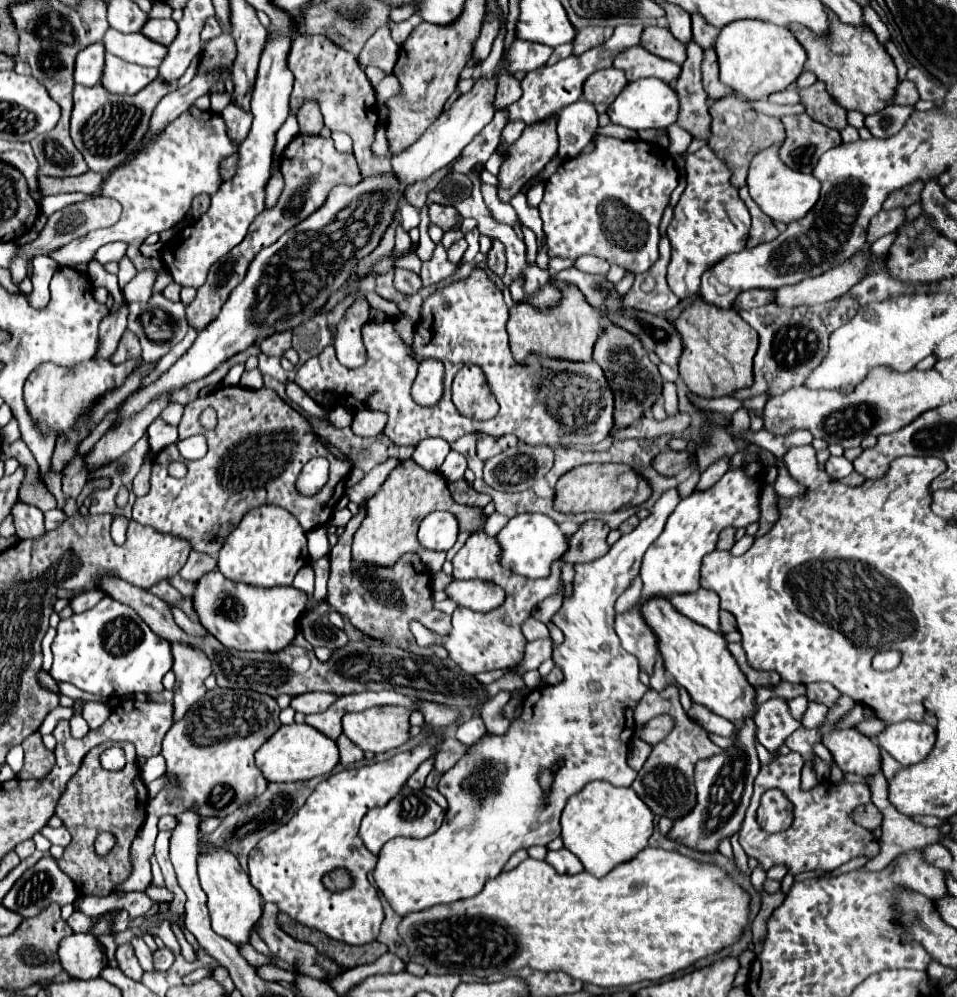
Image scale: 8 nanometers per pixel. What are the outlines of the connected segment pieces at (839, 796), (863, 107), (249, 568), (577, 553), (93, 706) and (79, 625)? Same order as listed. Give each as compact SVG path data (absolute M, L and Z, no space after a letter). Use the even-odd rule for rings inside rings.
M789 752L787 756L777 756L771 764L761 768L759 776L755 778L755 792L747 808L743 826L741 826L743 850L749 856L753 856L765 870L769 870L775 864L785 864L791 874L801 874L801 872L811 872L811 870L835 870L851 858L877 856L879 844L875 836L869 830L857 826L849 818L853 808L871 800L869 786L867 784L821 782L813 790L803 792L799 788L801 768L803 768L803 758L797 752ZM771 788L779 788L781 792L785 792L785 798L793 802L793 824L785 832L777 832L777 834L769 834L761 830L757 824L759 800L763 792Z
M829 12L829 20L833 20L833 34L829 34L829 38L813 38L805 26L791 26L791 32L807 52L805 70L813 72L817 80L825 82L831 98L845 110L857 110L869 116L891 106L899 84L897 68L885 46L877 42L875 32L865 30L865 34L861 34L861 30L841 26L841 22L833 18L833 12Z
M259 506L249 510L239 526L225 538L219 550L219 572L235 582L247 582L253 586L291 586L297 570L307 564L307 538L297 518L277 506Z
M603 520L585 522L579 532L569 538L569 550L563 554L563 560L569 564L583 564L601 558L609 552L607 534L609 526Z
M89 702L89 704L85 704L85 706L83 706L81 714L83 714L83 718L87 720L89 728L91 728L91 730L95 730L95 728L99 728L99 726L109 718L111 710L109 710L107 706L103 706L103 704Z
M103 598L91 610L61 620L51 650L53 650L53 666L49 674L53 680L69 682L85 692L93 692L107 698L111 698L113 694L123 696L127 692L143 692L143 694L161 692L163 690L161 678L171 670L171 654L169 654L167 640L159 638L145 622L141 622L135 610L131 610L129 606L113 598Z

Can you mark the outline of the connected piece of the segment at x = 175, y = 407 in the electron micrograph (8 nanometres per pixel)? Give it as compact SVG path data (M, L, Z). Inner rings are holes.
M173 402L173 404L169 404L169 406L161 412L161 418L163 418L165 422L169 422L169 424L177 426L177 424L179 424L179 420L181 420L181 414L183 414L183 406Z

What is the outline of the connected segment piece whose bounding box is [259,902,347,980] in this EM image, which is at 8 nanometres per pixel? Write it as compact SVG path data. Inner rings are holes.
M265 904L263 906L263 916L261 916L261 926L259 926L259 934L265 940L265 944L273 950L275 956L283 958L285 962L289 962L291 966L295 966L297 972L311 976L311 978L335 978L337 974L345 972L347 968L339 966L337 962L333 962L331 958L325 958L325 954L317 952L315 946L299 942L295 938L291 938L289 934L285 934L279 924L277 924L277 914L279 908L275 904Z

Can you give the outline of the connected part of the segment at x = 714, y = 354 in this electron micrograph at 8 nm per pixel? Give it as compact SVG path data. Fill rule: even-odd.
M697 298L673 324L681 330L685 342L679 374L691 394L697 398L723 398L753 384L753 356L759 336L737 310L719 310Z

